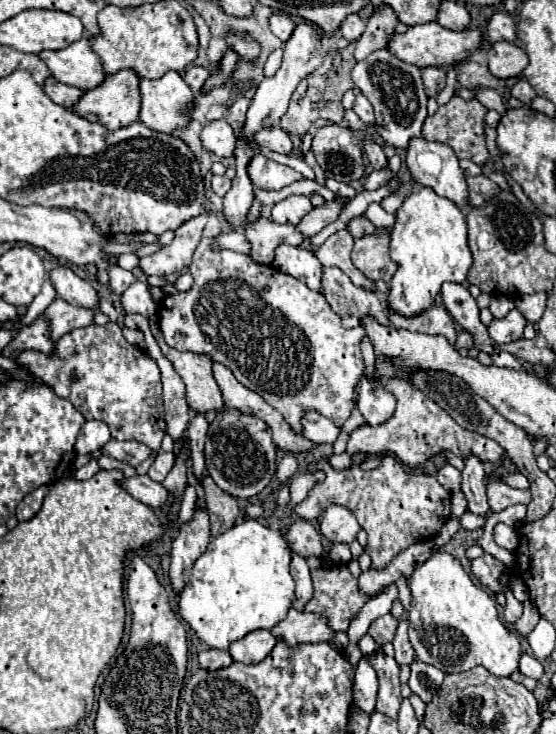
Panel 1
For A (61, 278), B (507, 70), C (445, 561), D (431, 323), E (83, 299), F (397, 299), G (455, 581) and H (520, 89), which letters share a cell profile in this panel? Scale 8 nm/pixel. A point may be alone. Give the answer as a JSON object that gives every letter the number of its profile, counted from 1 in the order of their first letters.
{"A":1,"B":2,"C":3,"D":4,"E":1,"F":5,"G":3,"H":6}

